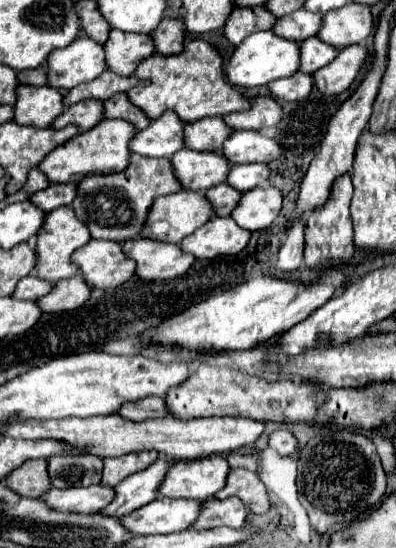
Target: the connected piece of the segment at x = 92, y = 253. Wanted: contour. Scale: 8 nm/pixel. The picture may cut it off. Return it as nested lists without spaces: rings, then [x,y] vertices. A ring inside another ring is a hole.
[[[90,240],[76,250],[72,258],[84,272],[84,280],[92,288],[110,290],[128,282],[134,276],[136,262],[124,256],[122,246],[110,240]]]

